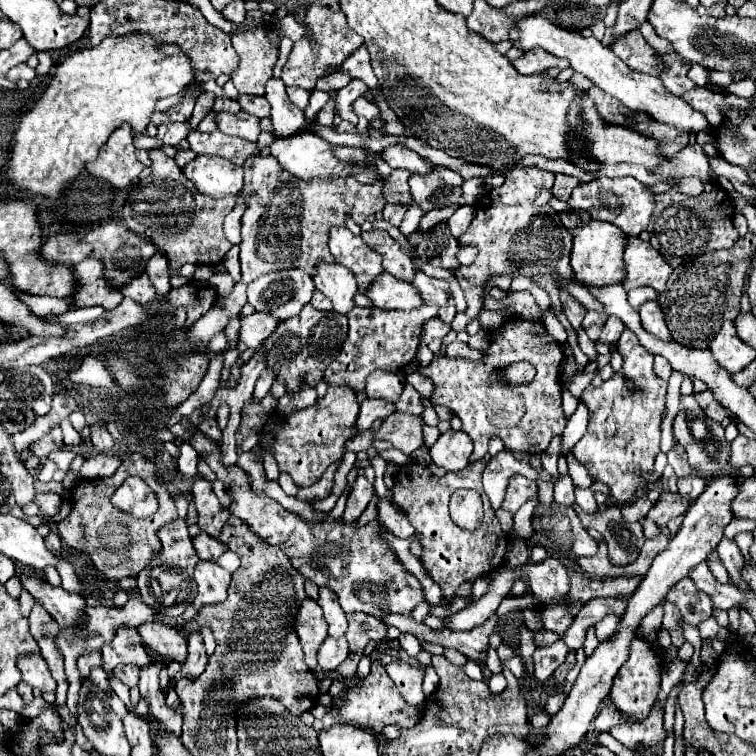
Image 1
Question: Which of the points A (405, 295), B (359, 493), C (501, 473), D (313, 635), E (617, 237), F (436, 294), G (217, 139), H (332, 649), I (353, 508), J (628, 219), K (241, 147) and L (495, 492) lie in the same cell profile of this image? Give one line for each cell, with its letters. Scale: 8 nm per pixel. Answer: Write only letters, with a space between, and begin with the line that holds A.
A
B I
C L
D
E
F
G K
H
J

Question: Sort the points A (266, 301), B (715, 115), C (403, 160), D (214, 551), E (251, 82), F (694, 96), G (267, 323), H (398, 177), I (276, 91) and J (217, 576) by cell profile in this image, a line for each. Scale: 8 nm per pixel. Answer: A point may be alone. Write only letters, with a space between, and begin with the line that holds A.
A
B F
C
D
E
G
H
I
J

